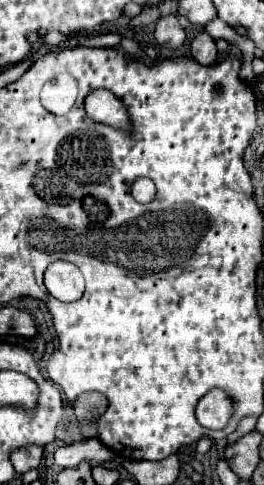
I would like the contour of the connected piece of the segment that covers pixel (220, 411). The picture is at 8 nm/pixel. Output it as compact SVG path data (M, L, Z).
M210 390L195 410L196 418L201 426L212 429L224 429L233 413L233 401L222 390Z

